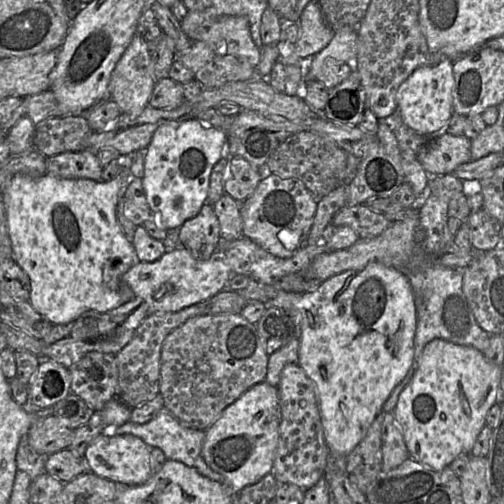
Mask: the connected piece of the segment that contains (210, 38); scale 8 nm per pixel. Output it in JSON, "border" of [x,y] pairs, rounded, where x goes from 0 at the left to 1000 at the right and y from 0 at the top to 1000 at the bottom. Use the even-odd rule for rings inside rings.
{"border":[[[486,32],[433,36],[393,69],[393,81],[409,83],[437,111],[480,113],[504,135],[516,123],[516,99],[502,83]]]}

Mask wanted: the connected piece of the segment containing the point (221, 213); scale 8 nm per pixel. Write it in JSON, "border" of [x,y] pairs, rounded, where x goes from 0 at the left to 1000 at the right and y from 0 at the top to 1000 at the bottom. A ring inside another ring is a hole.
{"border":[[[456,387],[442,389],[421,407],[437,444],[438,474],[460,480],[482,470],[480,433],[476,405]]]}

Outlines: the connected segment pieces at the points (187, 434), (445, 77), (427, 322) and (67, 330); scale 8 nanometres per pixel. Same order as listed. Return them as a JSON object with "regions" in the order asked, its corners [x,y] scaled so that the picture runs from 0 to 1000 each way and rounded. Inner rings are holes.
{"regions":[[[[323,808],[312,825],[296,837],[272,841],[252,837],[228,851],[228,861],[262,861],[280,869],[298,887],[317,889],[331,911],[357,915],[369,925],[387,929],[399,942],[444,958],[444,946],[417,929],[401,907],[399,895],[407,873],[407,853],[369,847],[359,835],[329,808]]],[[[877,117],[867,127],[825,135],[794,169],[786,187],[788,224],[798,240],[827,264],[857,272],[879,262],[899,228],[899,119]]],[[[873,524],[841,526],[810,540],[810,554],[821,579],[827,631],[819,720],[802,752],[774,780],[754,819],[782,813],[794,780],[813,758],[829,728],[843,685],[855,675],[877,671],[903,683],[937,687],[954,698],[960,698],[970,687],[974,663],[950,647],[919,579],[919,536]]],[[[266,591],[212,619],[177,615],[135,643],[105,645],[99,661],[81,675],[83,706],[137,730],[181,696],[232,702],[256,681],[268,655],[292,627],[294,605],[280,591]]]]}

